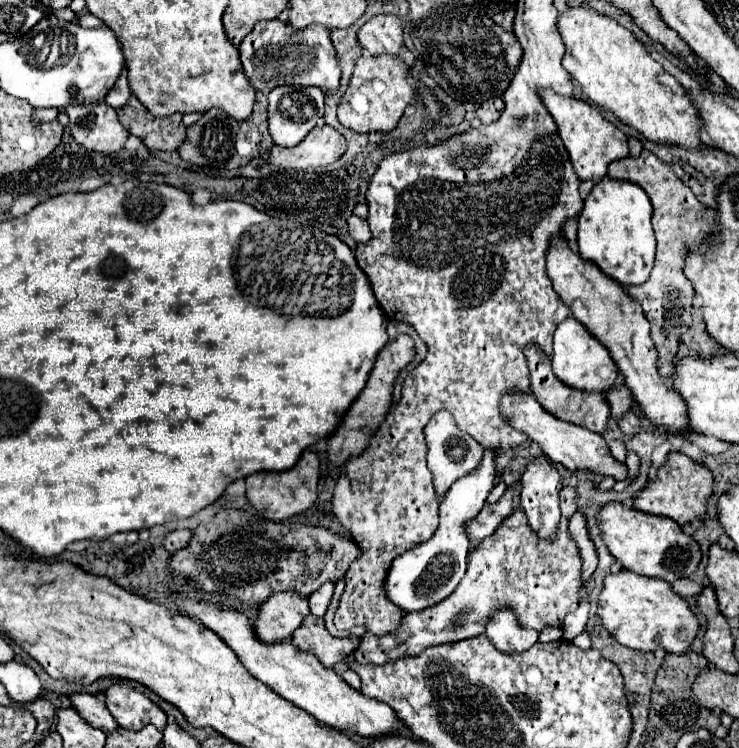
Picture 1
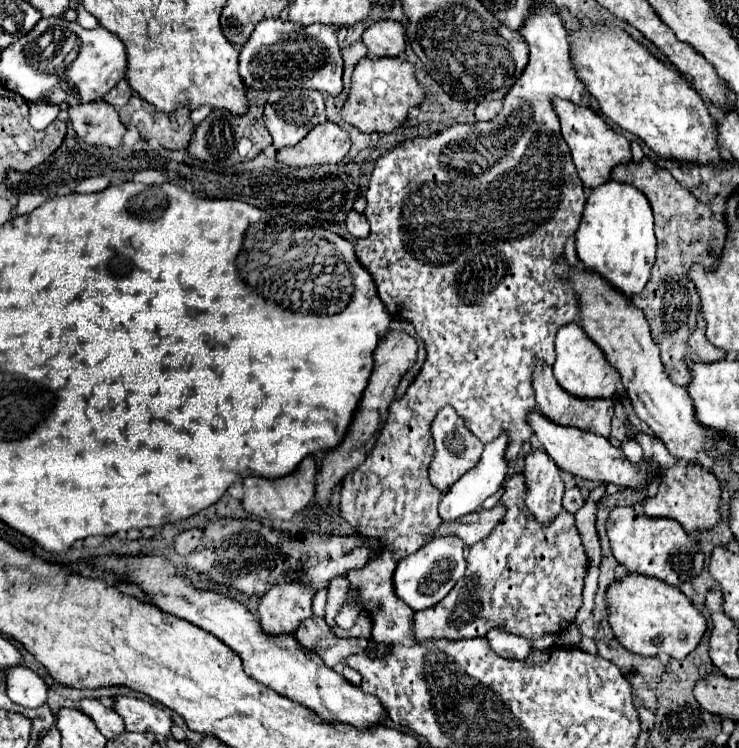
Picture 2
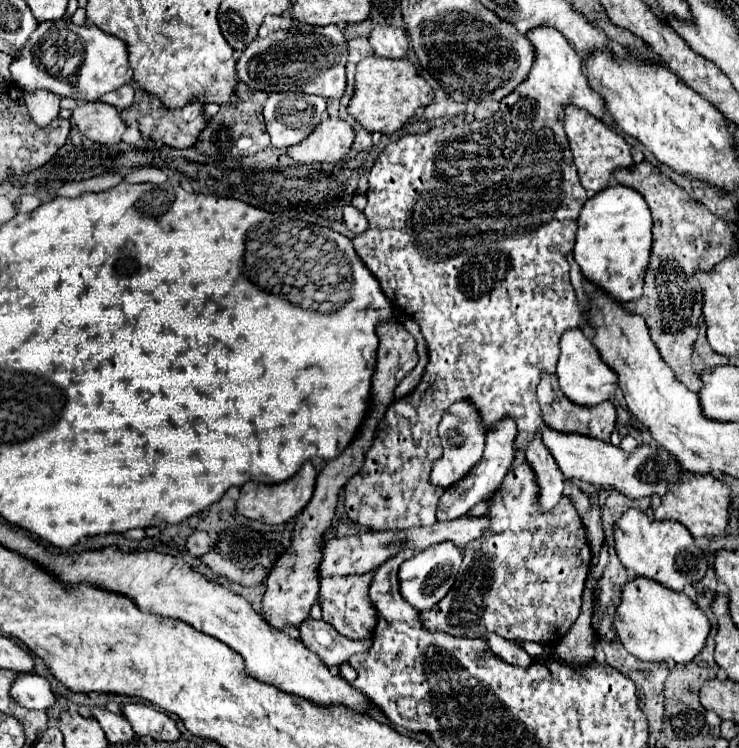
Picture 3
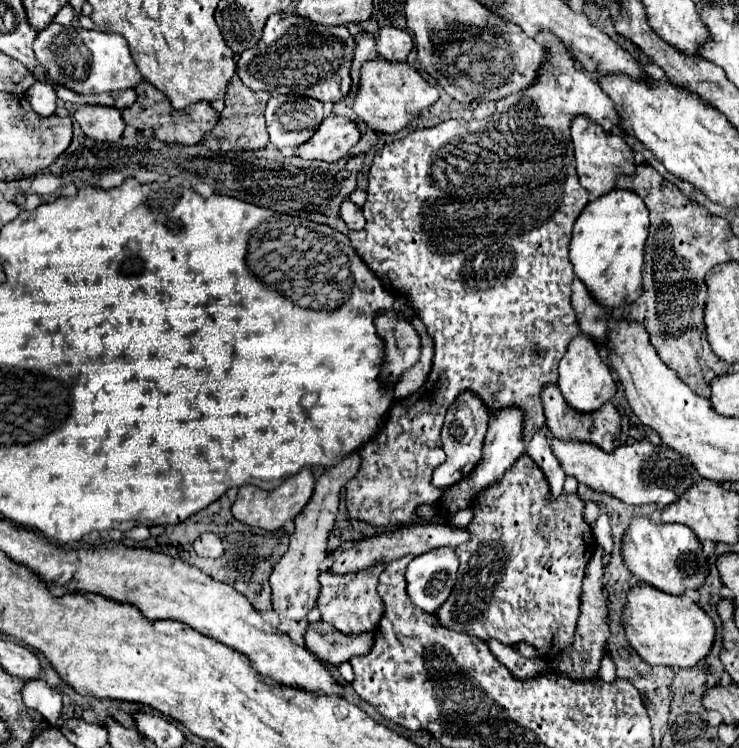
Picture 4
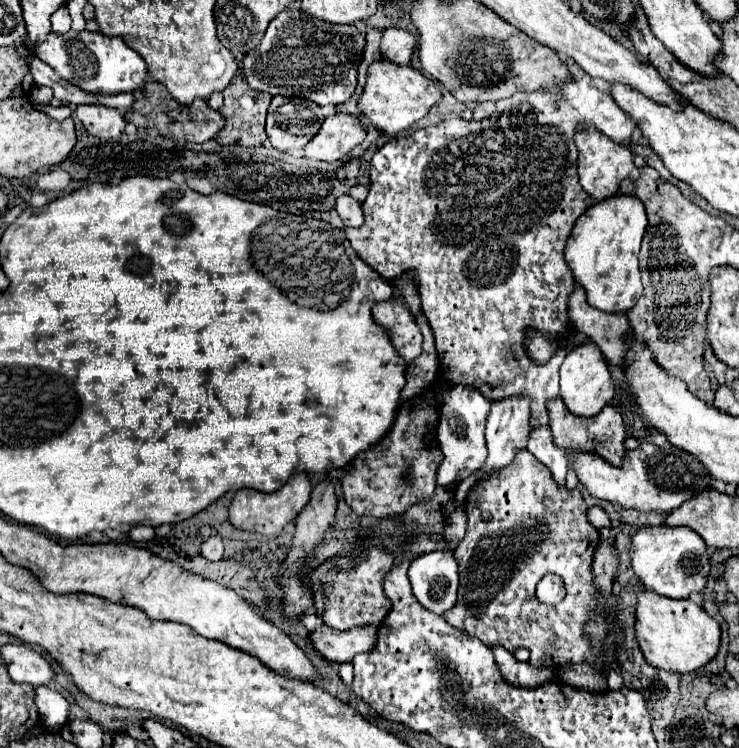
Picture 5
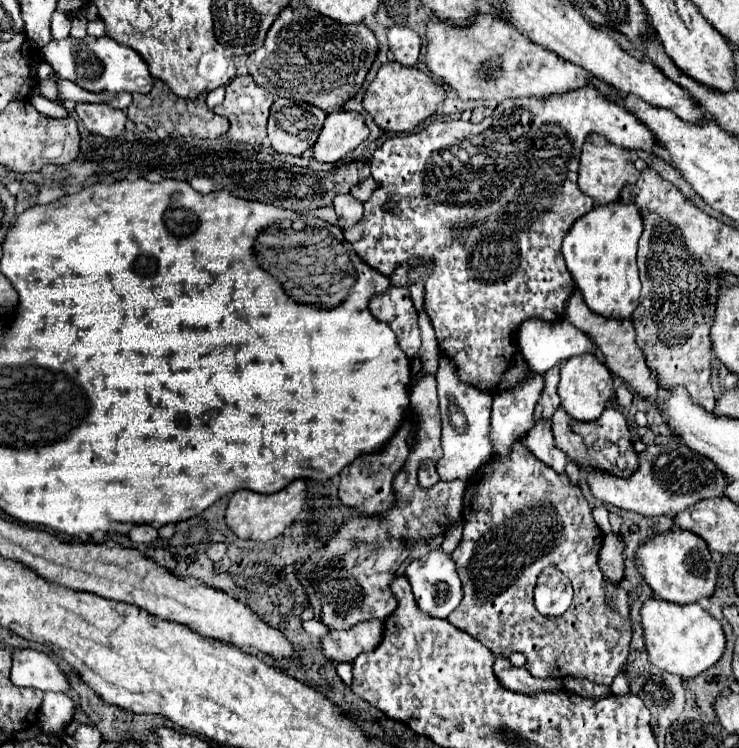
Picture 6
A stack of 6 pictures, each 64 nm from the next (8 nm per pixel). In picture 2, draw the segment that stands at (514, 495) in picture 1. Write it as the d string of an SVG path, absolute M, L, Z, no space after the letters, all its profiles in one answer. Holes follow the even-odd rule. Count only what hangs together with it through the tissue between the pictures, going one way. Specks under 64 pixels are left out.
M500 504L494 506L492 510L472 512L454 522L442 522L436 528L436 532L432 534L432 538L450 534L450 536L458 536L466 546L472 546L472 544L480 542L484 536L488 536L488 532L492 532L492 528L498 524L500 516L504 516L504 508L500 508Z

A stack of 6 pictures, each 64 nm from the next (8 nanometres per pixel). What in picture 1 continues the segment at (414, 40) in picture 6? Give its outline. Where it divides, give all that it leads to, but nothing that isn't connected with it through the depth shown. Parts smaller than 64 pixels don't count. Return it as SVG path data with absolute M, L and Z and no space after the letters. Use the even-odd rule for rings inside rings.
M392 14L370 18L358 32L358 42L372 56L398 54L402 48L402 20Z

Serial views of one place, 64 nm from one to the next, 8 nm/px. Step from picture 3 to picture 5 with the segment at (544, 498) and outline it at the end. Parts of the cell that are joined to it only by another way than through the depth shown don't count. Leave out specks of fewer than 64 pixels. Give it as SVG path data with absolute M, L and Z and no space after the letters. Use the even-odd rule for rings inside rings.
M538 426L530 432L528 438L528 446L526 446L544 466L550 468L550 472L554 474L556 484L564 486L566 480L566 470L568 470L568 458L566 458L566 450L560 450L554 442L552 442L552 432L550 426Z

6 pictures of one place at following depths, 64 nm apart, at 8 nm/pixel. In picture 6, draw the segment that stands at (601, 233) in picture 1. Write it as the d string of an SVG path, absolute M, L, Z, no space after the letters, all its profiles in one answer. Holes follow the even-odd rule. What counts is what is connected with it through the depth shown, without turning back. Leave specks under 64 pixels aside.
M616 202L610 206L594 206L594 210L576 220L570 232L564 236L562 256L576 282L576 288L592 312L604 318L624 320L636 310L640 296L640 278L636 266L640 232L642 220L636 206Z

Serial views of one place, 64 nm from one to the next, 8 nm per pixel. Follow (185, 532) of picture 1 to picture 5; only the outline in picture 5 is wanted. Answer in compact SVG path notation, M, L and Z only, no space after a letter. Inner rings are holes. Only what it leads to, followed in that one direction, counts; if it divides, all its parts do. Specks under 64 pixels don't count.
M210 536L206 542L202 542L200 552L202 552L202 556L208 558L210 562L218 562L218 560L222 560L222 554L224 554L222 538L220 538L220 536Z

